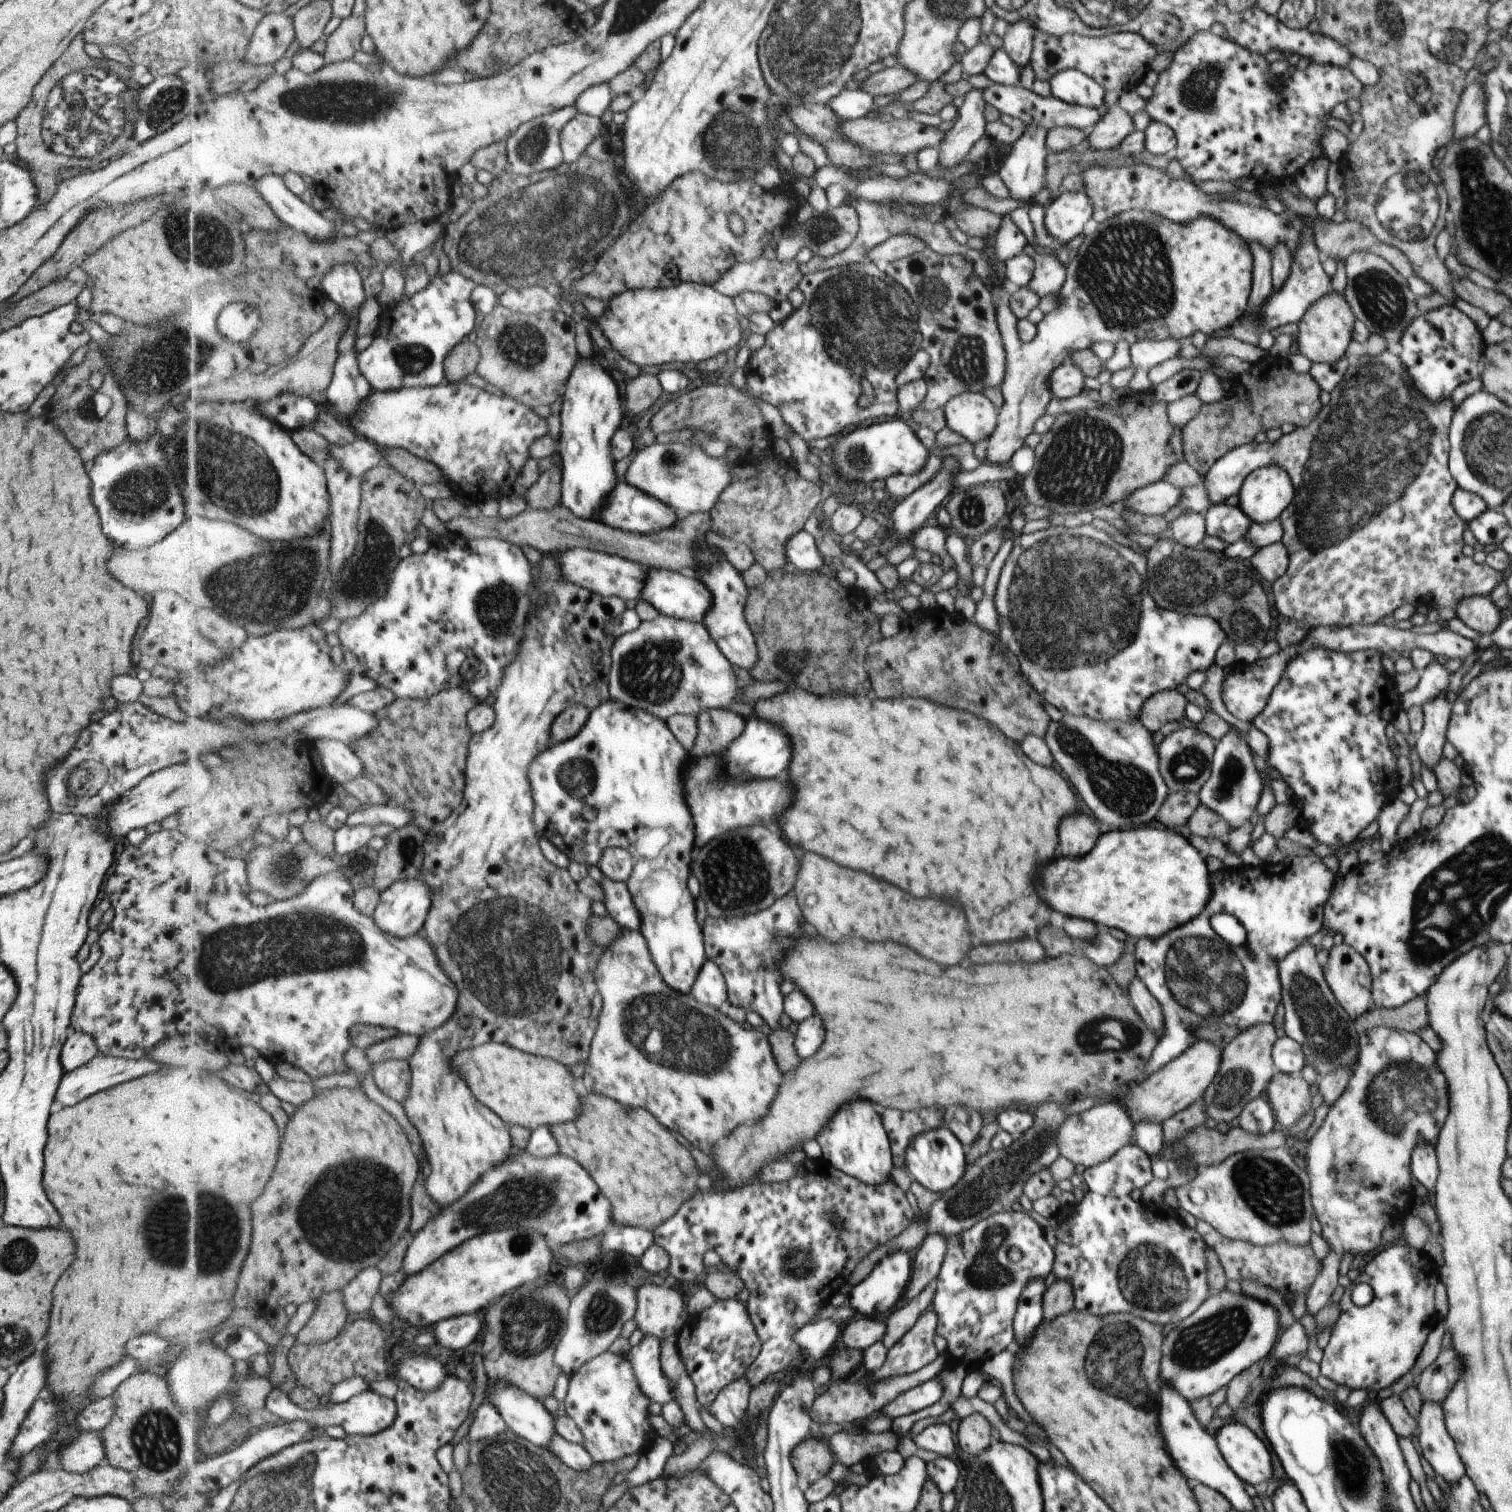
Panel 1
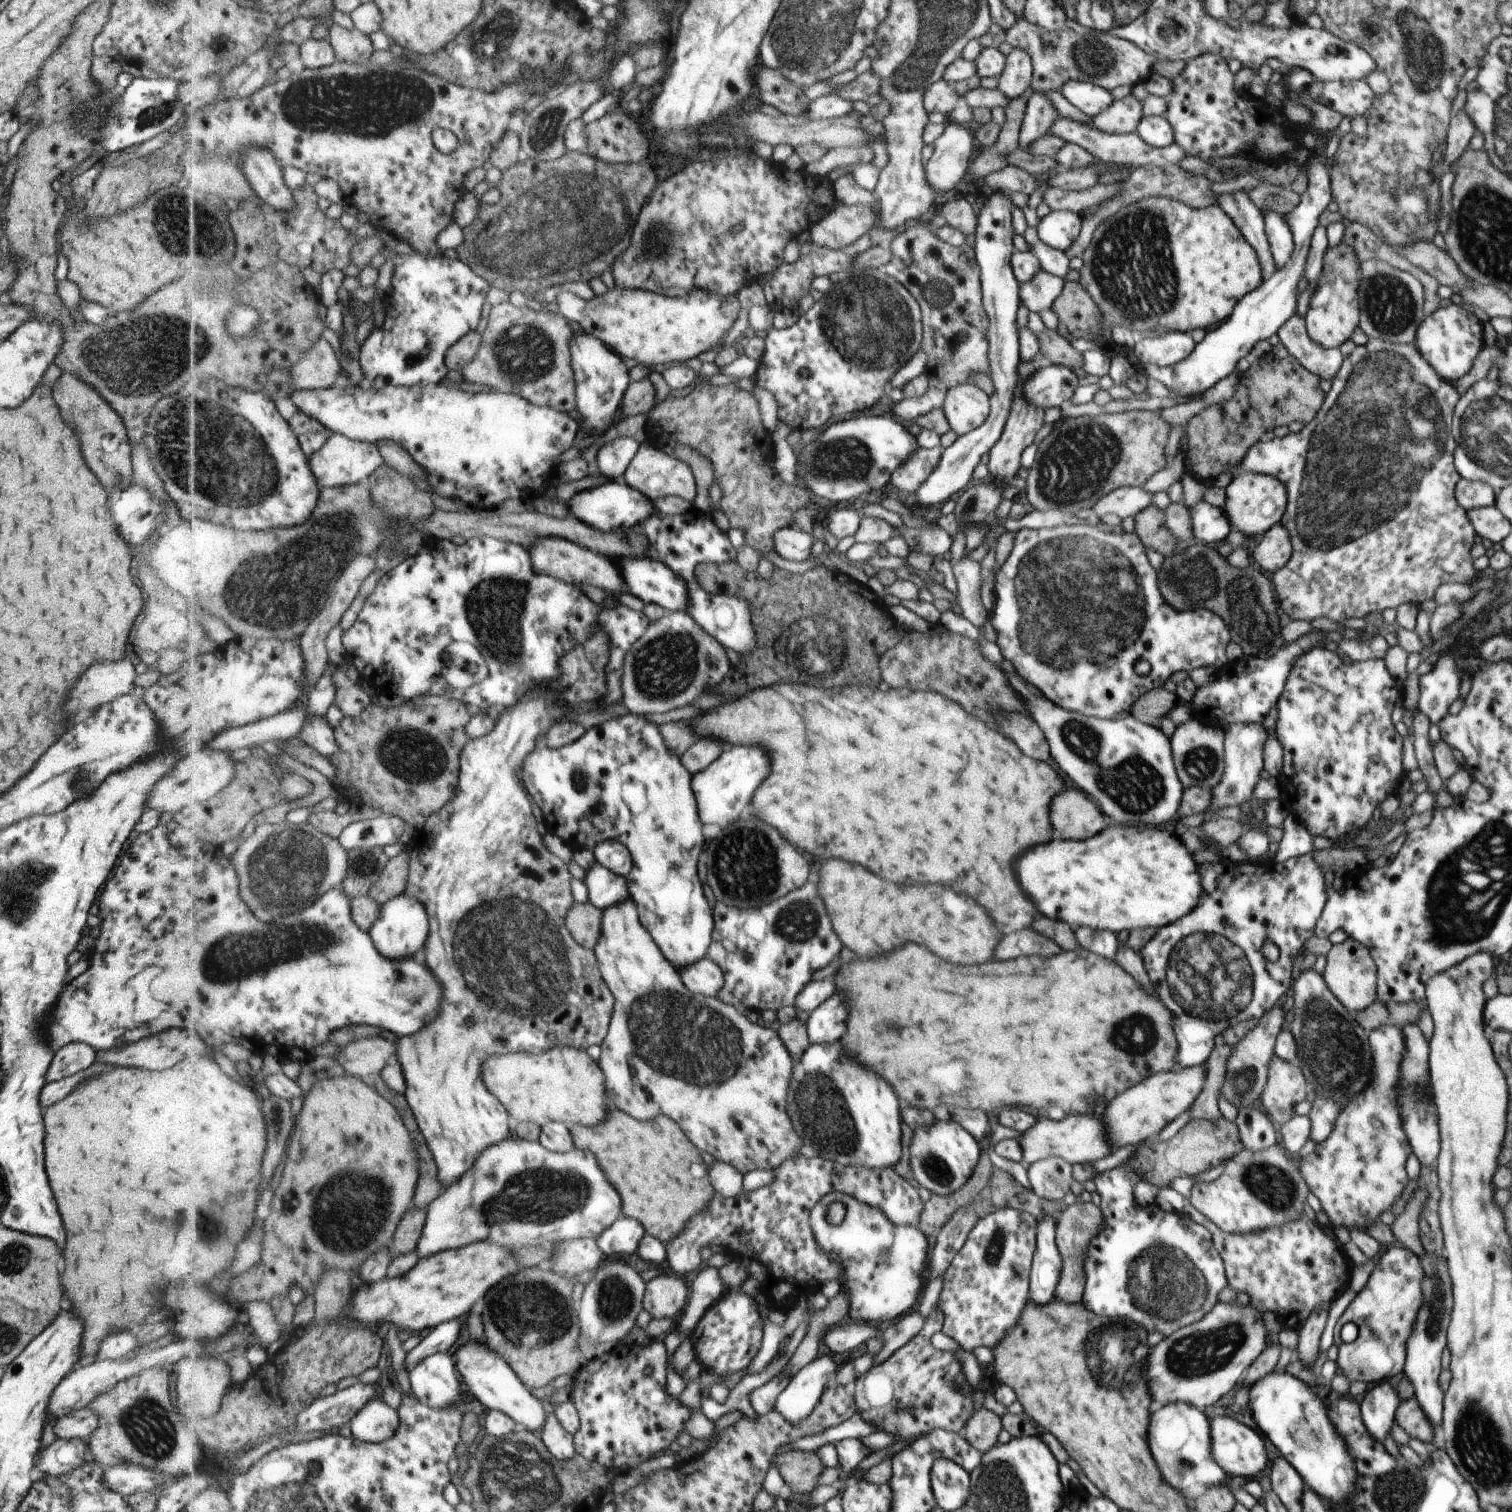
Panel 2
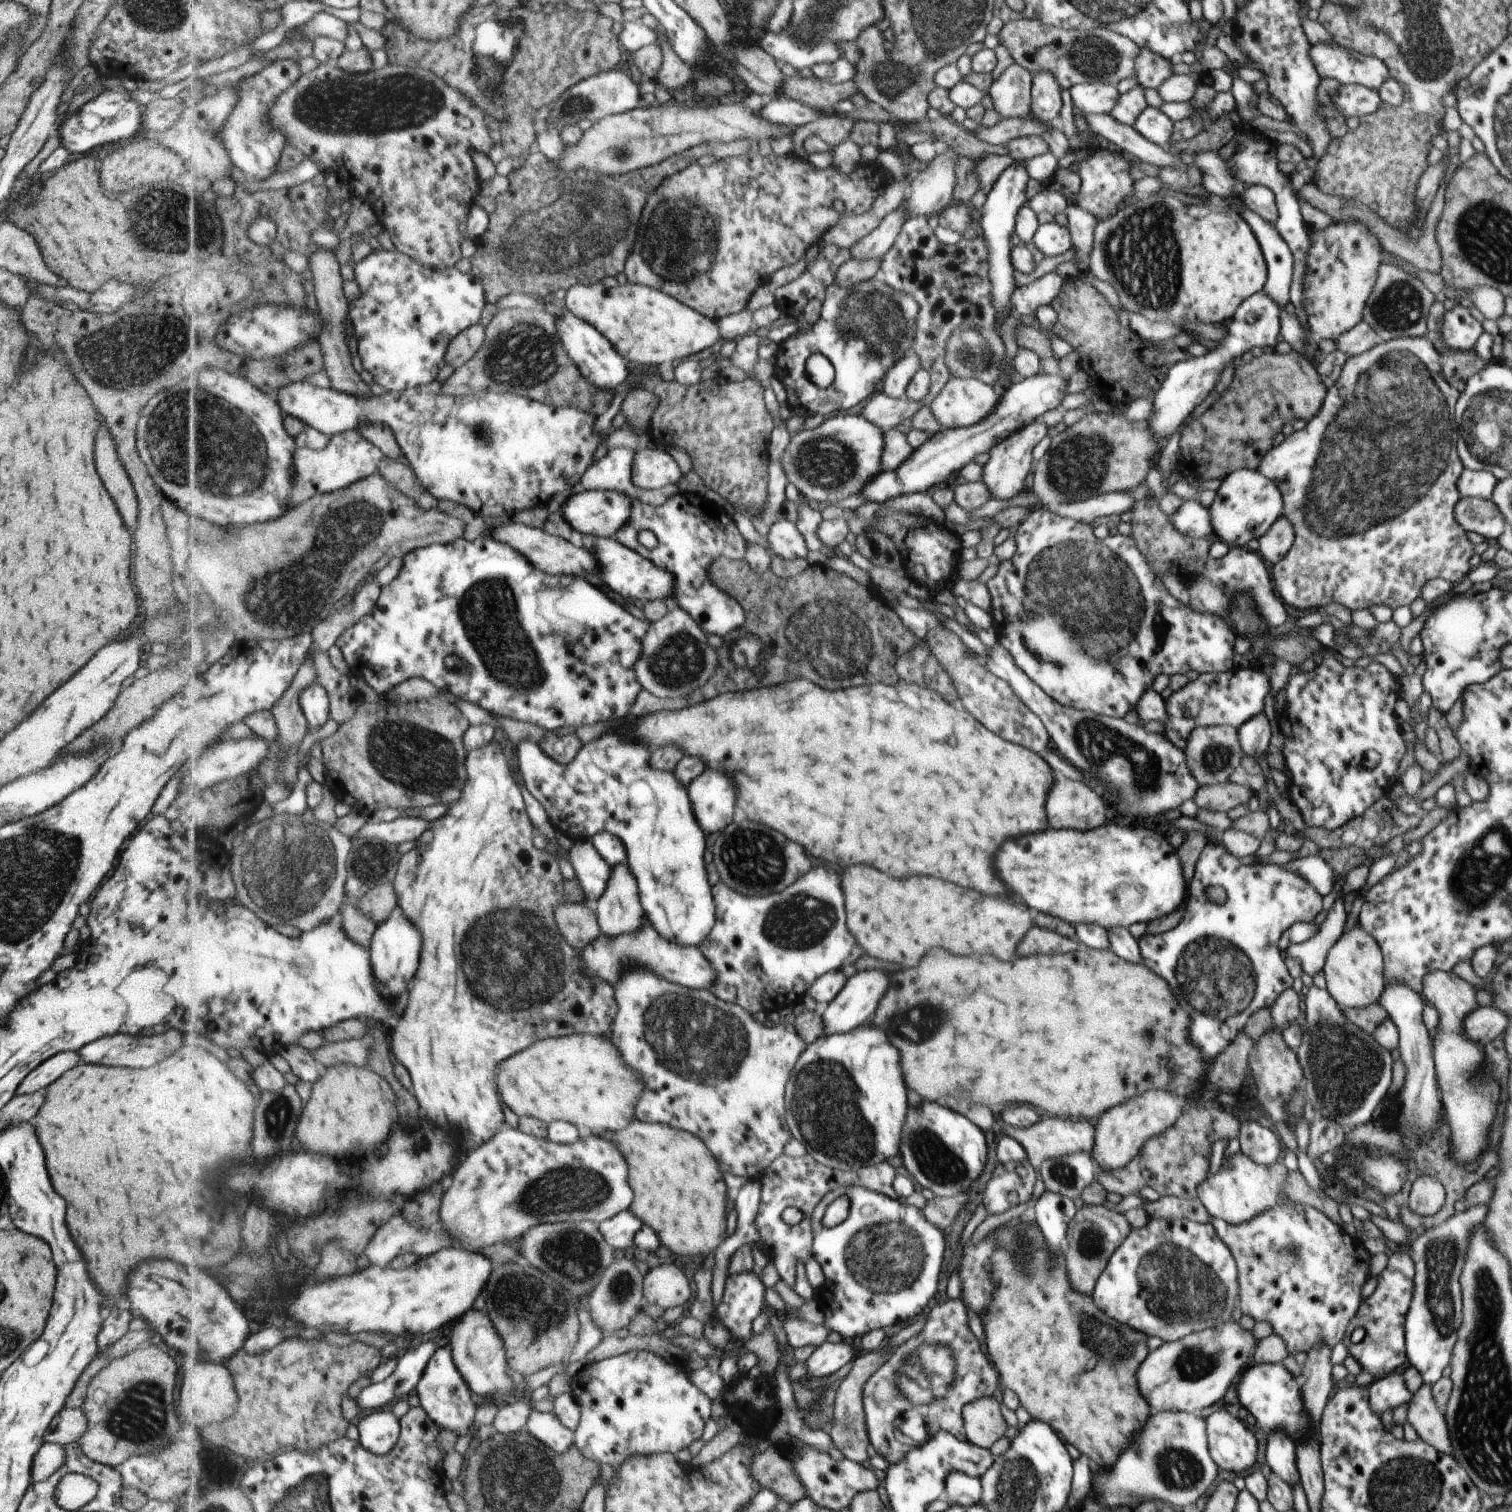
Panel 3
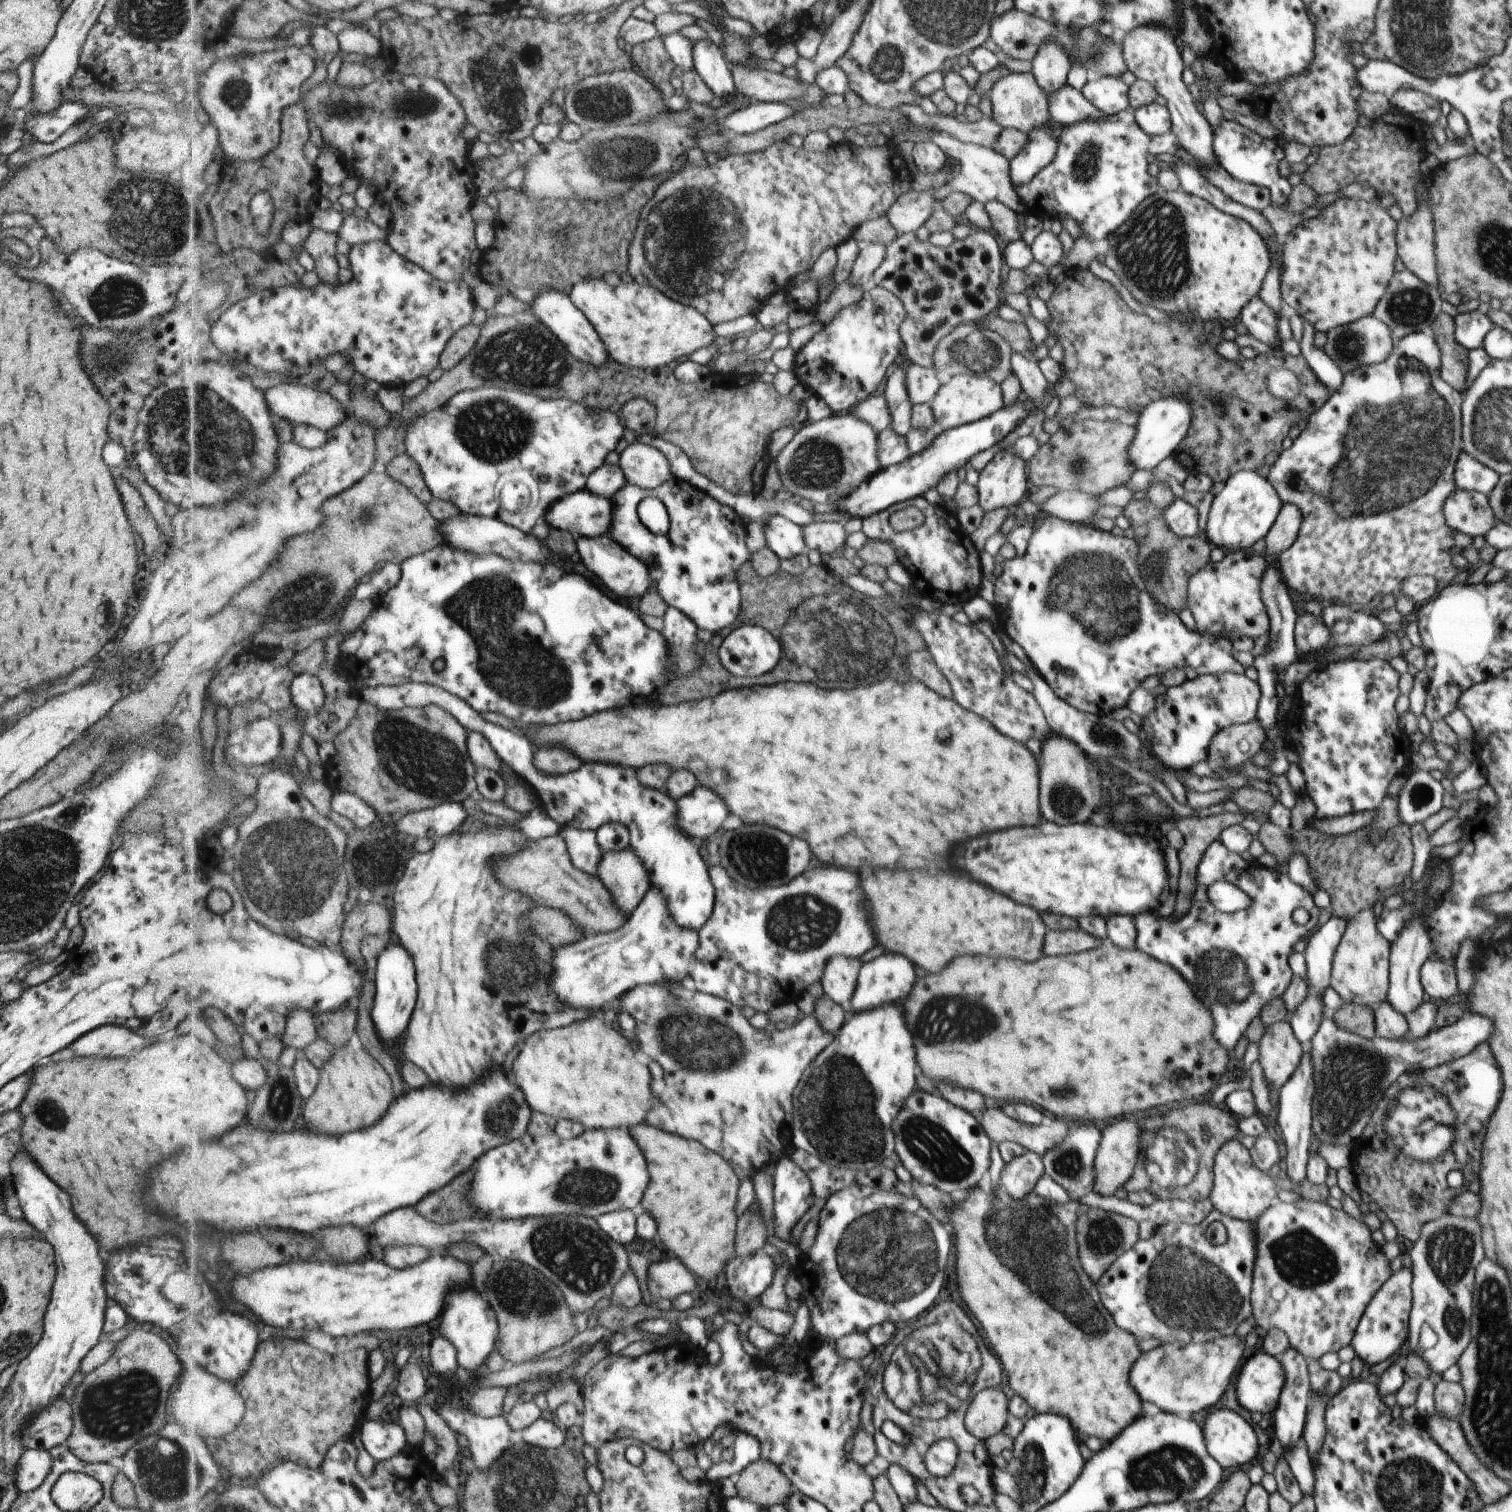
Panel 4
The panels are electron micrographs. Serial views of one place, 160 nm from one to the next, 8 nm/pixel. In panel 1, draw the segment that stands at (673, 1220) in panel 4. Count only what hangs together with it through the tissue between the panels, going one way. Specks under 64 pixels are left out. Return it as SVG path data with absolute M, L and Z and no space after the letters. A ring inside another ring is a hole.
M596 1093L584 1096L583 1105L583 1115L574 1122L552 1126L561 1144L560 1153L579 1160L592 1173L600 1188L613 1202L614 1223L655 1232L658 1227L678 1215L684 1204L698 1194L698 1180L702 1172L694 1154L682 1146L672 1129L647 1108L628 1108L619 1100Z

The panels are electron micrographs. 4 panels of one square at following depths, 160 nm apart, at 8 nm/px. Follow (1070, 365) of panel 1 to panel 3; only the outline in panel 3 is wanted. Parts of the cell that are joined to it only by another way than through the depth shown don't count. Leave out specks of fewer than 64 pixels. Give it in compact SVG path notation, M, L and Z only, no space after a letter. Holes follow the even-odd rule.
M1034 375L1027 379L1019 378L1004 392L1003 400L983 422L970 427L956 427L938 431L930 435L922 447L914 449L908 458L893 471L880 470L874 479L863 488L862 497L868 502L886 502L904 494L922 493L936 484L946 482L954 472L959 472L973 460L974 456L990 453L1000 441L1008 438L1022 427L1038 420L1046 411L1059 408L1061 398L1066 395L1065 376Z

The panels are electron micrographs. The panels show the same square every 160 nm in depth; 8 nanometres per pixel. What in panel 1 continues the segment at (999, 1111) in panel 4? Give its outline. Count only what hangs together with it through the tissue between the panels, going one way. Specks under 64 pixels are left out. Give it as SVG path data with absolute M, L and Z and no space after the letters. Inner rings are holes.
M1120 1101L1097 1104L1081 1113L1066 1117L1058 1126L1057 1148L1059 1155L1070 1160L1076 1166L1095 1167L1118 1154L1124 1146L1134 1143L1134 1124Z

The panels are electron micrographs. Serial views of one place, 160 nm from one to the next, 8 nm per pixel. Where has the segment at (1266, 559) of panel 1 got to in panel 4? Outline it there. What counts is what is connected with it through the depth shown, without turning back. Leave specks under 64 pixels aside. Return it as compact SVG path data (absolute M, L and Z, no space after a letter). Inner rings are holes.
M1283 503L1276 522L1266 536L1266 554L1280 554L1290 548L1303 521L1302 511L1292 503Z

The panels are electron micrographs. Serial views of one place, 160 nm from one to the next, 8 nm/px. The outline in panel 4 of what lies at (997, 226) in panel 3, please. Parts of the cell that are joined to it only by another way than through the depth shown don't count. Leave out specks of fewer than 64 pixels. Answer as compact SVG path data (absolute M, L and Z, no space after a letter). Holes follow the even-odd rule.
M1052 126L1036 128L1034 132L1028 133L1031 137L1028 144L1015 158L1009 161L1010 182L1013 189L1028 184L1040 170L1054 161L1058 140L1052 134Z

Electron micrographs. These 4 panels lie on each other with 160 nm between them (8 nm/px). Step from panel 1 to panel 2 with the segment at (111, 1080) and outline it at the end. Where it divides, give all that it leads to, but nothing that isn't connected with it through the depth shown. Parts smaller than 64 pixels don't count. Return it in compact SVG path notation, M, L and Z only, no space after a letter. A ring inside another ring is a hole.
M95 1061L94 1064L85 1071L80 1071L79 1073L63 1078L59 1081L46 1083L39 1094L40 1108L44 1110L51 1104L66 1098L66 1095L70 1094L74 1089L77 1089L82 1081L87 1081L88 1077L111 1068L112 1067L109 1065Z

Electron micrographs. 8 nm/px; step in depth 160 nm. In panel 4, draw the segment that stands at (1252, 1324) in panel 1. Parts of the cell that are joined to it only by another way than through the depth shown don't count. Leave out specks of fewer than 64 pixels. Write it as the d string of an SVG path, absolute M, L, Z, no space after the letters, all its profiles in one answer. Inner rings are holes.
M1222 1337L1202 1343L1160 1343L1135 1360L1130 1384L1145 1401L1156 1404L1161 1411L1189 1417L1214 1406L1230 1386L1238 1368L1242 1346L1237 1337Z

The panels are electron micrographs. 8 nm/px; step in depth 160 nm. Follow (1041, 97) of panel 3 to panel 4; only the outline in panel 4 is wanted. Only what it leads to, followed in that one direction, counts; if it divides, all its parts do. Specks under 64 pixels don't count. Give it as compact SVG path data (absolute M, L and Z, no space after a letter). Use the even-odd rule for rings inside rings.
M1048 40L1048 44L1043 44L1032 62L1030 73L1047 96L1066 84L1071 69L1070 56L1060 42Z

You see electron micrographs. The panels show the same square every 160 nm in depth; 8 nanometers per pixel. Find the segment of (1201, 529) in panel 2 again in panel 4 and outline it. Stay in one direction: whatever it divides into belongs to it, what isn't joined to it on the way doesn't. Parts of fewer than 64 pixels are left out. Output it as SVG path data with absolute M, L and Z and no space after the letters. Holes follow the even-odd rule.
M1174 499L1169 507L1163 508L1162 514L1176 536L1195 537L1200 530L1198 511L1184 499Z

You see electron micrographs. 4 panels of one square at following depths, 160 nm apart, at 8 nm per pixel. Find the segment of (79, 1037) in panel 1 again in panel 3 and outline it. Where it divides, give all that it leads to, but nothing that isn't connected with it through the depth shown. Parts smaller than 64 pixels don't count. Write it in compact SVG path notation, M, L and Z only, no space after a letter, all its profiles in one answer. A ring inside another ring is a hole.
M60 1052L48 1058L20 1082L20 1086L16 1088L16 1095L33 1094L46 1089L64 1075L64 1072L72 1070L72 1066L76 1066L78 1062L80 1058L76 1052Z

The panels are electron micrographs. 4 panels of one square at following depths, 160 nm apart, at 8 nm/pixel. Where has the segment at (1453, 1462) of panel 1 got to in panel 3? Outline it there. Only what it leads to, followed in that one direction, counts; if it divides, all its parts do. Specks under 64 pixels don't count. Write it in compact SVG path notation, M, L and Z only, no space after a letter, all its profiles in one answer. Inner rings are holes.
M1478 1204L1467 1207L1465 1212L1457 1212L1445 1222L1430 1228L1422 1236L1415 1235L1408 1245L1411 1249L1411 1258L1415 1262L1415 1298L1411 1304L1411 1313L1407 1317L1407 1352L1408 1362L1412 1368L1416 1368L1422 1376L1424 1384L1433 1386L1442 1377L1446 1366L1451 1364L1454 1357L1455 1344L1459 1339L1458 1328L1463 1325L1463 1292L1460 1285L1460 1272L1464 1268L1464 1260L1471 1247L1472 1232L1480 1227L1487 1219L1488 1204Z

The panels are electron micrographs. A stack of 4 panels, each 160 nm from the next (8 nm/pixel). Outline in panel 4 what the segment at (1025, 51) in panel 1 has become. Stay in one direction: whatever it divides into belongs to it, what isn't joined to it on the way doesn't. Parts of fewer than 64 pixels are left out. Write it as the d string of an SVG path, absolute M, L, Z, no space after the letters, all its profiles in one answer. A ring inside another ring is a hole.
M1031 73L1014 74L998 80L990 90L989 100L992 106L992 119L1004 129L1015 129L1024 133L1034 132L1036 128L1046 128L1050 123L1050 102L1047 94L1040 88L1039 82Z

